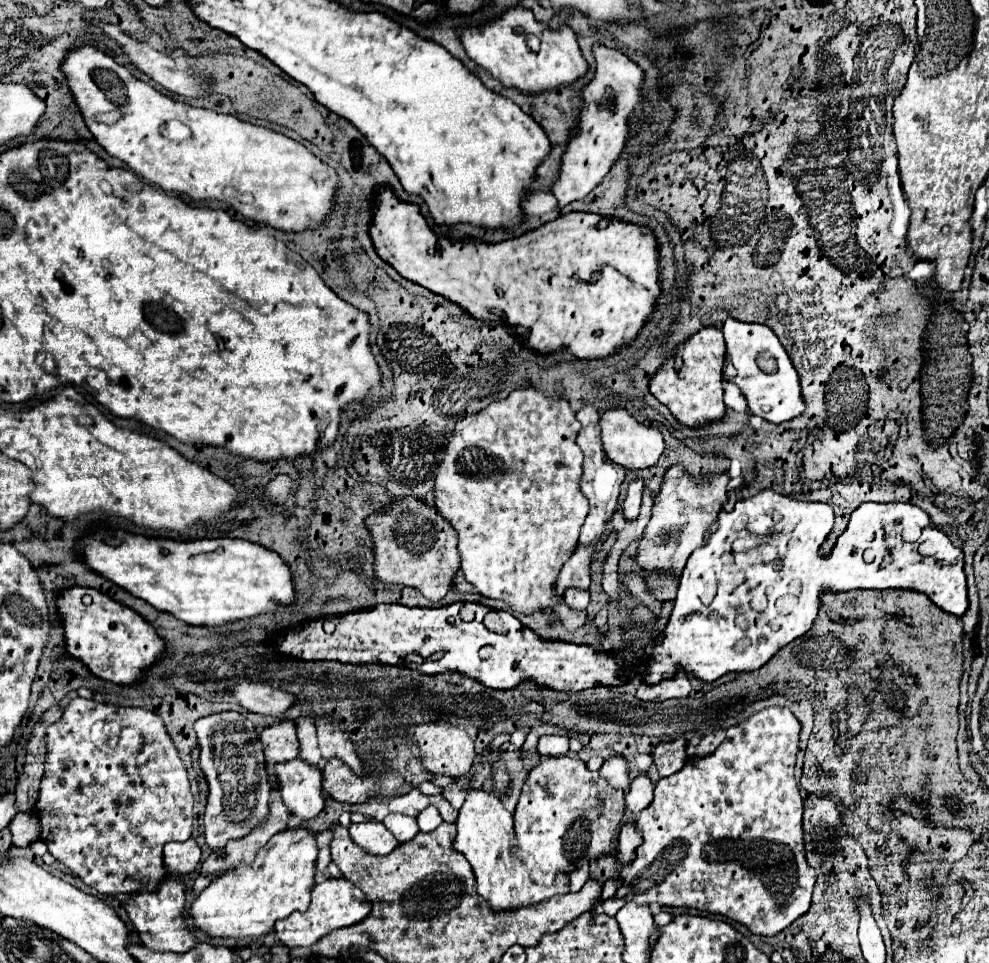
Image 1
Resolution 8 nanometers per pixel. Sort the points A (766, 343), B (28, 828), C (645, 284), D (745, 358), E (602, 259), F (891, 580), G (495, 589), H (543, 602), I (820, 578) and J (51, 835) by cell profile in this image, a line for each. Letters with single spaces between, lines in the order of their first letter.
A D
B
C E
F I
G H
J

